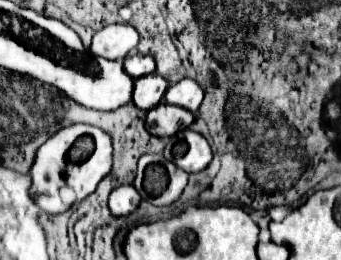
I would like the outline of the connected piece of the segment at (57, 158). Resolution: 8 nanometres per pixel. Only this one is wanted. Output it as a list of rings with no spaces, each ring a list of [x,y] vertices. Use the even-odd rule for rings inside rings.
[[[70,124],[66,128],[60,128],[54,132],[36,154],[36,160],[30,168],[32,180],[34,180],[34,200],[38,200],[38,206],[48,214],[60,214],[68,210],[72,204],[84,200],[88,194],[96,190],[102,178],[106,178],[112,170],[112,138],[106,130],[90,124]],[[82,136],[94,138],[94,150],[86,156],[70,154],[76,140]]]

